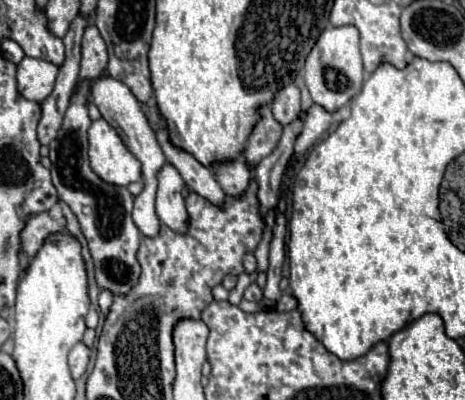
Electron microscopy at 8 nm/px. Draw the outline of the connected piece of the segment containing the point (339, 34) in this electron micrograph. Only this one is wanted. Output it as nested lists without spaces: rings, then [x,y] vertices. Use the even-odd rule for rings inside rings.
[[[345,24],[345,26],[329,26],[325,28],[313,50],[309,52],[307,60],[305,60],[305,84],[311,92],[311,98],[315,104],[321,104],[325,110],[335,112],[339,110],[343,104],[347,104],[351,100],[353,94],[359,92],[359,86],[363,86],[365,80],[365,70],[363,70],[363,62],[361,62],[361,54],[359,54],[359,32],[355,26]],[[327,68],[335,68],[339,70],[345,78],[347,78],[347,86],[343,90],[329,90],[325,84],[325,70]]]

